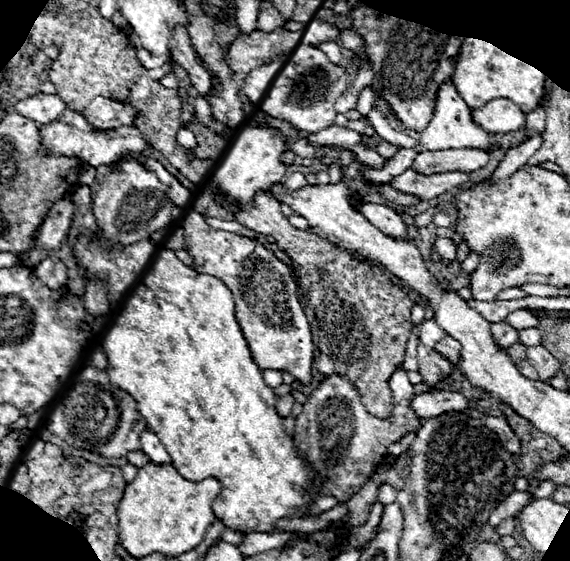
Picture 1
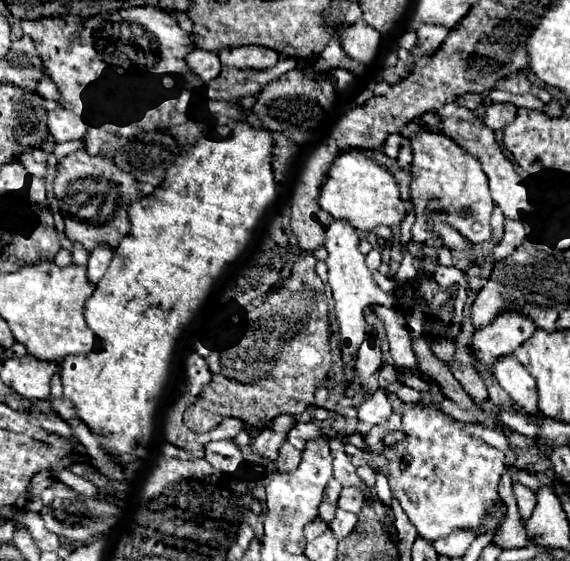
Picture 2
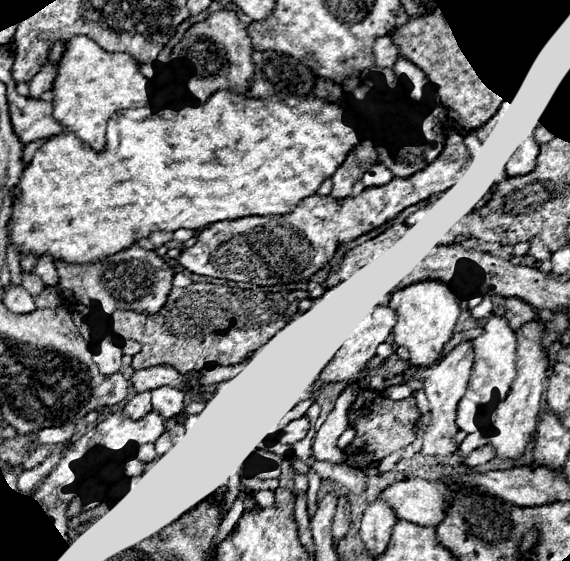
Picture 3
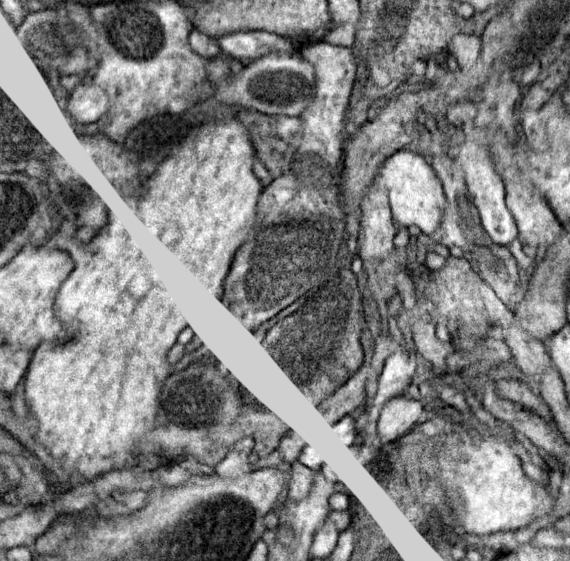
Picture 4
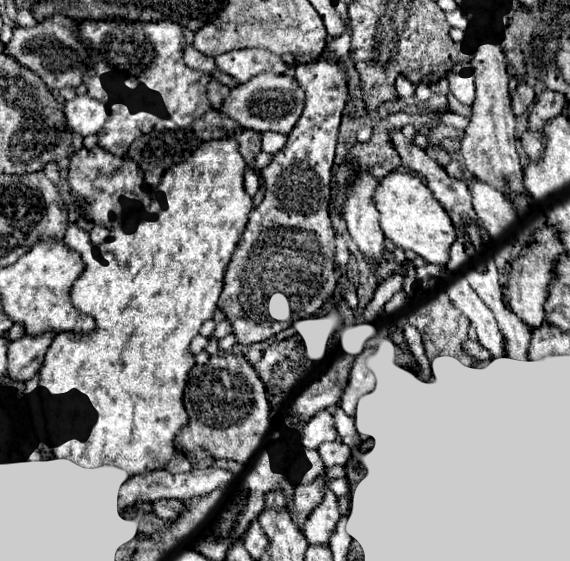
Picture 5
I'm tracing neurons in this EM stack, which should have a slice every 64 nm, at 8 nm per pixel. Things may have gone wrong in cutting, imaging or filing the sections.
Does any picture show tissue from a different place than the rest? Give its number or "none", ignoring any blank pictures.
none

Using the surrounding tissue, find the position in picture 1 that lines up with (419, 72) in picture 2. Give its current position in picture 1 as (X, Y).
(197, 55)

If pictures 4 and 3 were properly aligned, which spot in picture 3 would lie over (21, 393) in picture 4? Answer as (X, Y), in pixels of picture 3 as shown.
(29, 149)

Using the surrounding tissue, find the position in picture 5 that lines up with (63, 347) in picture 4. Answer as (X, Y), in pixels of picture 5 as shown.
(79, 342)

